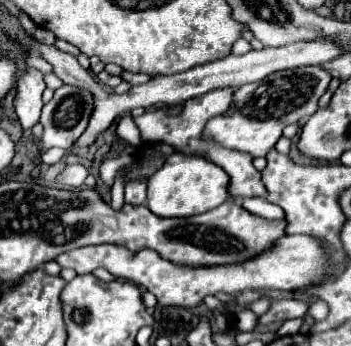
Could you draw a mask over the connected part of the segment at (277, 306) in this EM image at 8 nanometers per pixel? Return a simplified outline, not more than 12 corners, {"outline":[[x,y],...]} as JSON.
{"outline":[[282,299],[258,318],[257,325],[304,317],[308,305]]}

